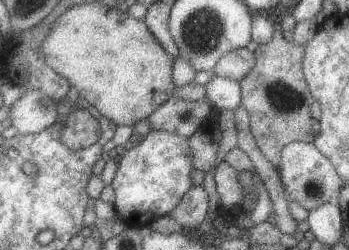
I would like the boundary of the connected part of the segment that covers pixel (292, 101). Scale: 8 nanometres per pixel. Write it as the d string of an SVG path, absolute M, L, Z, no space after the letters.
M320 19L299 21L293 27L292 41L287 41L276 27L273 36L264 43L258 44L254 54L254 65L251 72L240 83L242 103L251 111L250 130L261 154L274 166L278 167L280 152L290 142L301 141L312 143L314 134L311 131L311 92L302 74L303 50L307 40L314 34Z

